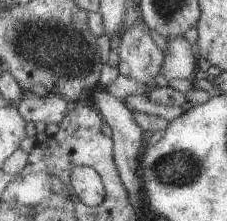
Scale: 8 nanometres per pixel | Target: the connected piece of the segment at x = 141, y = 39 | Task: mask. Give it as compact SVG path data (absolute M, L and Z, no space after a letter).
M137 20L123 36L118 46L120 74L147 84L160 74L164 54L157 47L147 25Z

